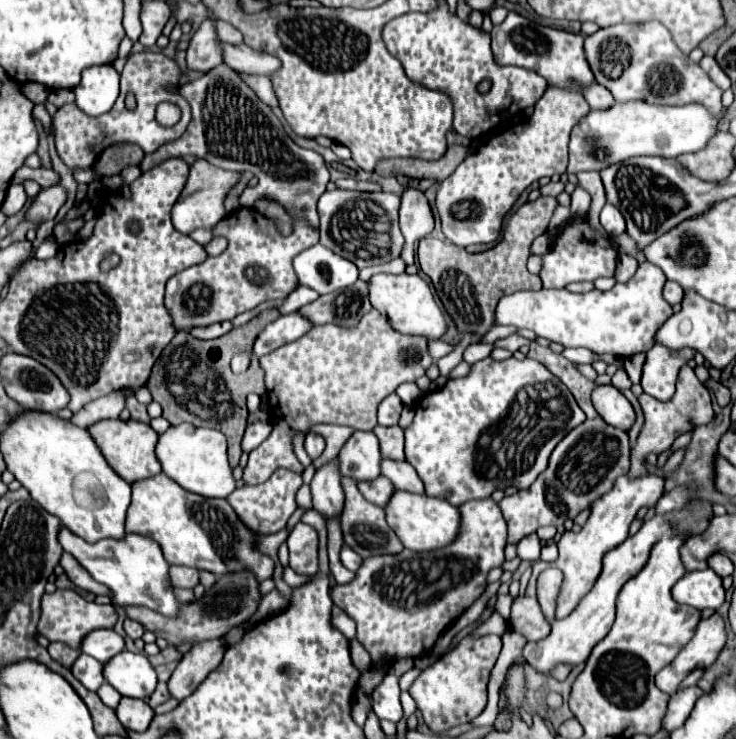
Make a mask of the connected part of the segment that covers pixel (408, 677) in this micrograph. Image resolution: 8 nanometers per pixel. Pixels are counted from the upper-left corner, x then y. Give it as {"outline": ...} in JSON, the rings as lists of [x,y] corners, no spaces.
{"outline":[[[413,666],[410,670],[404,673],[399,679],[399,686],[401,691],[408,691],[413,681],[420,675],[421,670]]]}

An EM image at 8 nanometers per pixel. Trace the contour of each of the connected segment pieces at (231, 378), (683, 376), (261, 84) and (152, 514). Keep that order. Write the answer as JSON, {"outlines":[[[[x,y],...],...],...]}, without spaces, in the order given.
{"outlines":[[[[277,309],[263,311],[259,317],[251,319],[241,327],[231,329],[227,335],[213,341],[199,341],[191,333],[179,331],[165,347],[163,355],[157,359],[149,381],[145,383],[153,399],[163,405],[163,417],[171,421],[171,425],[193,423],[195,427],[209,427],[225,433],[229,441],[229,455],[237,465],[241,457],[241,439],[249,417],[245,397],[249,393],[263,395],[267,389],[265,389],[265,371],[261,369],[255,357],[251,359],[255,371],[245,371],[243,375],[233,375],[229,369],[229,361],[239,349],[249,349],[251,341],[263,331],[263,327],[275,321],[277,317],[279,317]]],[[[683,365],[679,371],[679,379],[677,379],[677,391],[673,395],[673,399],[669,401],[655,401],[655,397],[651,395],[641,395],[639,397],[639,405],[645,413],[645,425],[639,433],[637,445],[631,449],[631,469],[629,473],[635,475],[643,475],[645,467],[643,467],[643,459],[649,453],[661,453],[665,449],[669,449],[673,445],[673,441],[681,435],[691,431],[697,425],[705,425],[713,419],[713,409],[711,409],[711,397],[709,391],[701,385],[701,381],[697,379],[697,375],[693,373],[693,369],[689,365]]],[[[243,75],[243,79],[249,83],[249,87],[259,95],[261,101],[265,101],[267,105],[271,105],[271,109],[281,117],[279,111],[279,99],[273,91],[273,83],[269,77],[261,77],[261,75]]],[[[165,473],[131,485],[133,499],[127,511],[125,529],[155,539],[169,565],[195,567],[215,575],[251,571],[261,583],[273,577],[275,561],[257,549],[257,535],[241,523],[227,499],[207,499],[185,491]]]]}

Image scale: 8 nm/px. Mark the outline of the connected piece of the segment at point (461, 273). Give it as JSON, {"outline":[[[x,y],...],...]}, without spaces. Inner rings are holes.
{"outline":[[[539,197],[535,201],[527,201],[511,215],[503,239],[485,253],[469,255],[463,247],[433,237],[425,237],[419,241],[419,265],[423,273],[431,279],[437,295],[441,297],[447,313],[455,319],[457,329],[461,333],[465,331],[471,331],[475,335],[487,333],[493,325],[497,301],[503,295],[541,289],[539,275],[531,275],[525,263],[529,259],[531,241],[547,231],[555,207],[557,207],[555,197]]]}

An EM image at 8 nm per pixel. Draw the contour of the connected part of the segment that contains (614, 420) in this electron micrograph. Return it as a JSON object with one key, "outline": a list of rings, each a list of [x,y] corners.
{"outline":[[[599,385],[593,391],[593,405],[597,413],[611,425],[629,431],[635,423],[635,409],[627,397],[613,385]]]}

